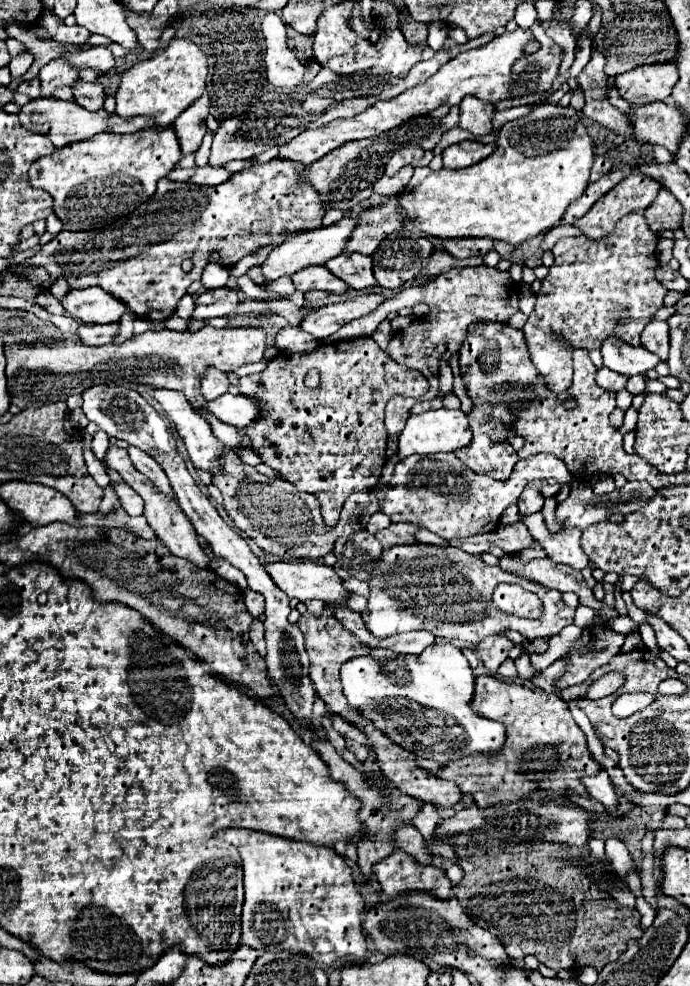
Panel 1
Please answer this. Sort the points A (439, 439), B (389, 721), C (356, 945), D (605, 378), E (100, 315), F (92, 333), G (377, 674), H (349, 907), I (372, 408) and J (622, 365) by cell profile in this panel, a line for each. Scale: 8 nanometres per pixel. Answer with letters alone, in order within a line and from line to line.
A
B G
C H
D
E
F
I
J

